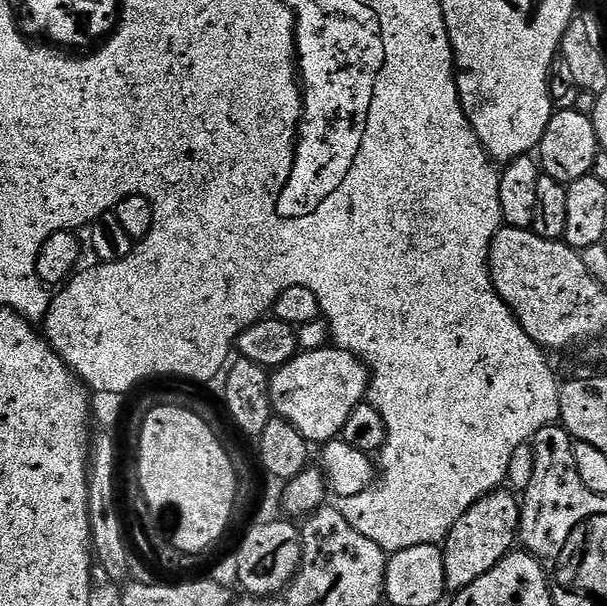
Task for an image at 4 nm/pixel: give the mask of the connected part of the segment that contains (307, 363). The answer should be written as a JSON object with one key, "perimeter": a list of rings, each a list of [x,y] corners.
{"perimeter":[[[327,345],[318,351],[302,351],[282,367],[273,368],[268,394],[277,418],[290,423],[306,438],[307,444],[321,445],[341,436],[348,413],[367,398],[369,385],[370,373],[361,359]]]}

